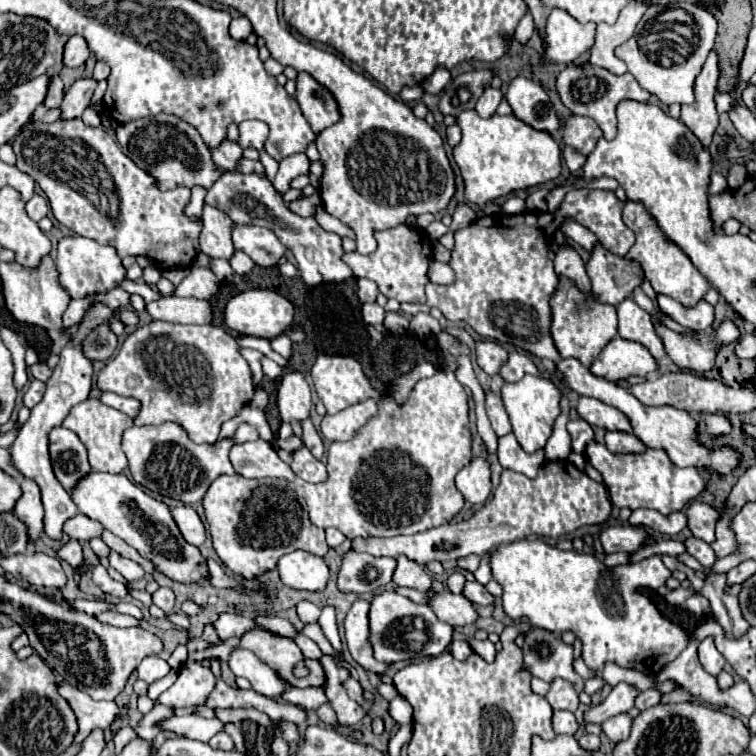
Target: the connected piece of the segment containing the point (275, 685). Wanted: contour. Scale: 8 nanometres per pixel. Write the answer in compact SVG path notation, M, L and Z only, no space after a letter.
M237 646L231 653L228 665L235 676L247 678L253 690L263 696L281 696L291 688L291 684L285 682L273 668L259 662L259 658L251 650Z

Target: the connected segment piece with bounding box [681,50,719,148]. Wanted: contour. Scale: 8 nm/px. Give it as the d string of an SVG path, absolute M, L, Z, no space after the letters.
M711 50L701 74L695 80L695 102L681 108L681 122L709 148L715 128L719 126L719 116L715 110L715 94L719 82L719 58Z

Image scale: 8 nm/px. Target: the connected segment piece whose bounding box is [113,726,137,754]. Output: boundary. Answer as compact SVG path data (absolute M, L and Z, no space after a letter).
M125 726L125 728L121 728L117 734L115 734L115 748L117 748L117 754L123 750L123 746L129 742L129 740L133 740L137 734L135 734L135 730L131 728L131 726Z

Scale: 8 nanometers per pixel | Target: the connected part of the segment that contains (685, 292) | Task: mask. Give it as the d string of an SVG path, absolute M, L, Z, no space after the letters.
M629 200L625 210L623 210L623 220L637 236L635 244L627 252L627 258L633 258L641 264L645 278L651 282L655 292L657 294L669 294L671 298L675 298L683 306L695 306L703 298L703 294L709 290L709 282L691 264L689 256L675 242L671 242L667 238L667 234L659 228L657 220L647 212L647 208L643 208L643 204Z

